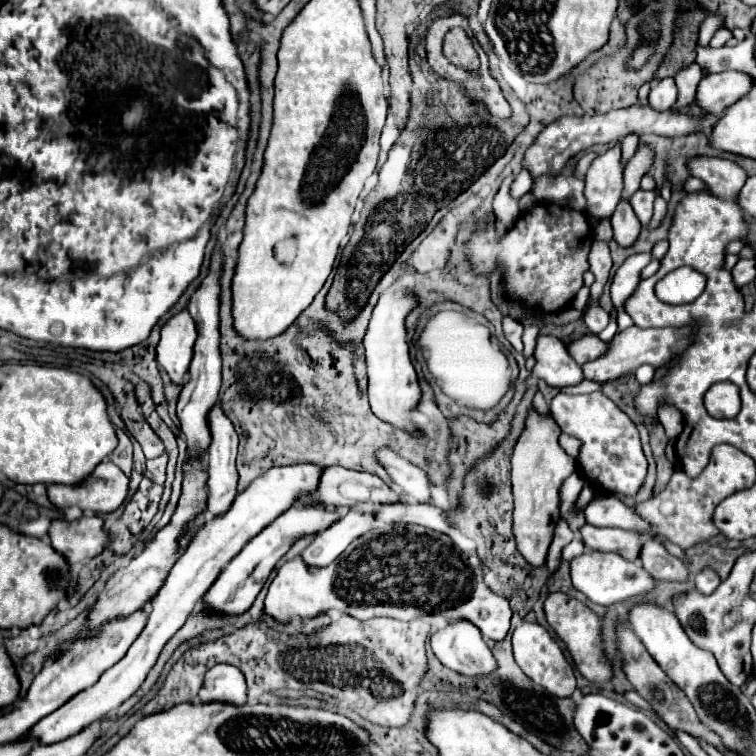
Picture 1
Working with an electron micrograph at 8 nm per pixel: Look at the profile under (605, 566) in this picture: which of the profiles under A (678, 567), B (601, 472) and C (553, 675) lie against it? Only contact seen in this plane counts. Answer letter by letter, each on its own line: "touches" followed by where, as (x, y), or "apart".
A: touches (648, 571)
B: apart
C: apart

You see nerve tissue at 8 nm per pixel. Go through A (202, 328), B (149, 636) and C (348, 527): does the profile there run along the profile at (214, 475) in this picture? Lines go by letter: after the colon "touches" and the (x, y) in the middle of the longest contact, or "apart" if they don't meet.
A: touches (209, 427)
B: touches (227, 510)
C: apart

